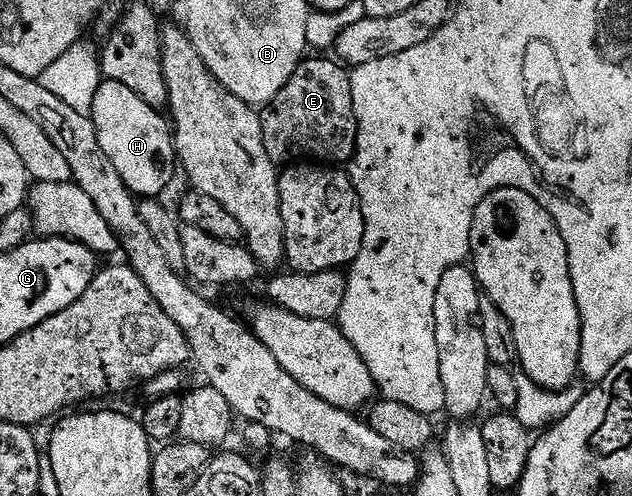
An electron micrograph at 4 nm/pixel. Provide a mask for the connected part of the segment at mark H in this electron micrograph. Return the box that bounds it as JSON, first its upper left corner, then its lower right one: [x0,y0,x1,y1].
[90,79,177,197]

